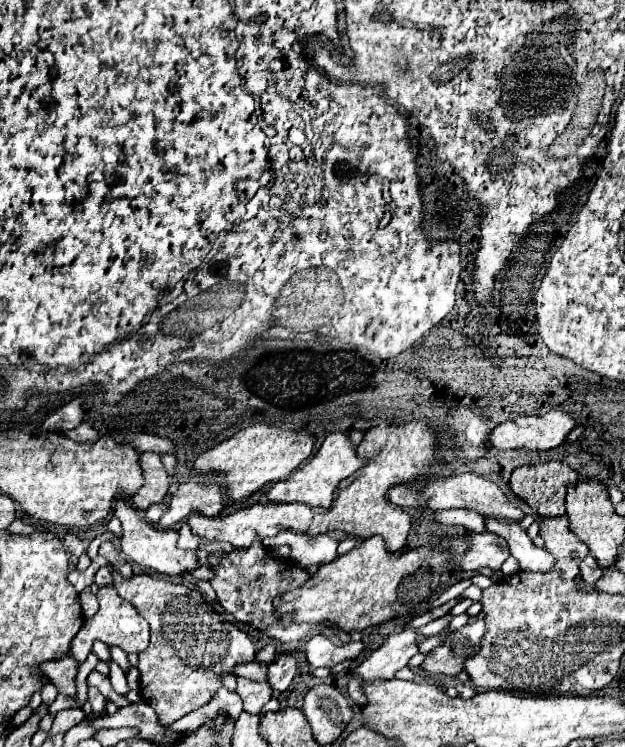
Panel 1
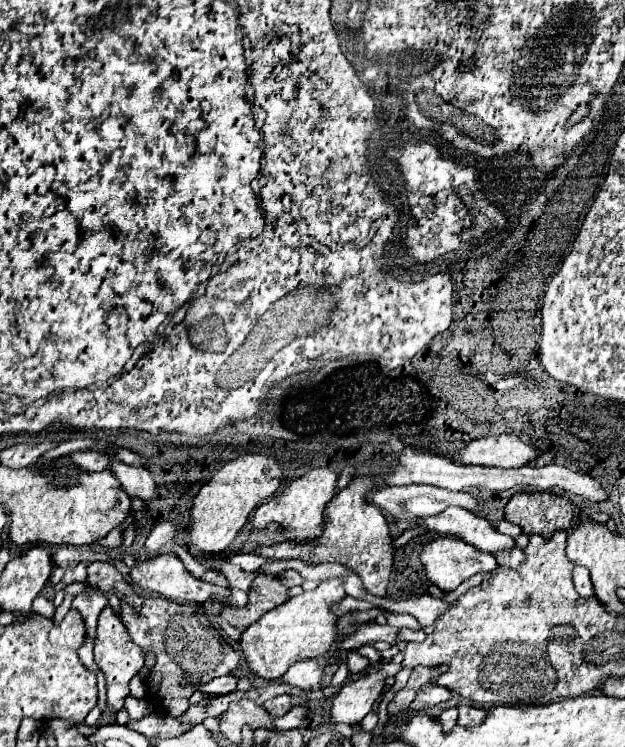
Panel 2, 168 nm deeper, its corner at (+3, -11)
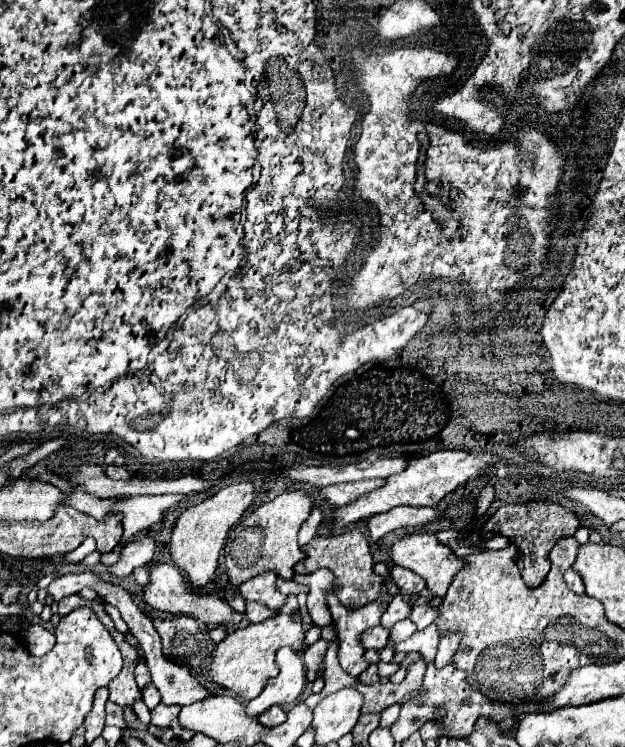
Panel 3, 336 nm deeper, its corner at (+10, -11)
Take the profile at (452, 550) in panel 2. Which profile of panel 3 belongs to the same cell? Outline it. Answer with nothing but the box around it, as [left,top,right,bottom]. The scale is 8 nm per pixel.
[390,534,464,598]

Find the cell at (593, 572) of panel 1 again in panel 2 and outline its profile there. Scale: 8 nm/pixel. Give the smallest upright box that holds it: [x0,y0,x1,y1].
[573,566,593,596]

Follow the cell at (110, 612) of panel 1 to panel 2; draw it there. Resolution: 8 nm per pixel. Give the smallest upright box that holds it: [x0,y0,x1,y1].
[95,606,145,726]

